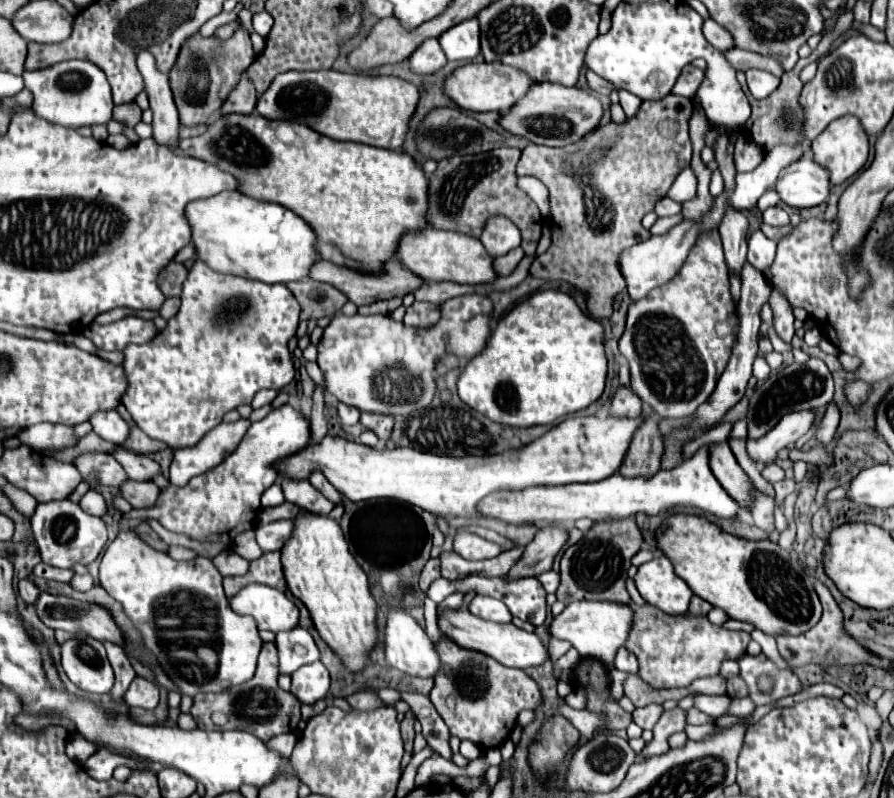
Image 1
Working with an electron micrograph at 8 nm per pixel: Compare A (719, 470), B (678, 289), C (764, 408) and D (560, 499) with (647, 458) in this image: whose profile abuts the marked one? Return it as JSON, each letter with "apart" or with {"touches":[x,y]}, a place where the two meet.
{"A":"apart","B":{"touches":[653,411]},"C":"apart","D":{"touches":[638,475]}}

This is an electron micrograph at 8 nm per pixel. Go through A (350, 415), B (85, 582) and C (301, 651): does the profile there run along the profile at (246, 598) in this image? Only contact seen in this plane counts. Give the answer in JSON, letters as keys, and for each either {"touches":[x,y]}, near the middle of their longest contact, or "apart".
{"A":"apart","B":"apart","C":{"touches":[287,629]}}

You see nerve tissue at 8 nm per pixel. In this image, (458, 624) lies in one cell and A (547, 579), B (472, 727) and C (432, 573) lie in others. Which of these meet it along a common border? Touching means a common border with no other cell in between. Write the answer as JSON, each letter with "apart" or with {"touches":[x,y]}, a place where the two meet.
{"A":"apart","B":{"touches":[481,652]},"C":"apart"}

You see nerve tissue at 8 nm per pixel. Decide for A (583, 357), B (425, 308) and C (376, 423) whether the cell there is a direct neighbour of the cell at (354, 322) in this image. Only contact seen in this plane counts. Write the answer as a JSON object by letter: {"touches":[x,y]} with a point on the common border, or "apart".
{"A":{"touches":[483,347]},"B":{"touches":[424,328]},"C":{"touches":[377,413]}}

